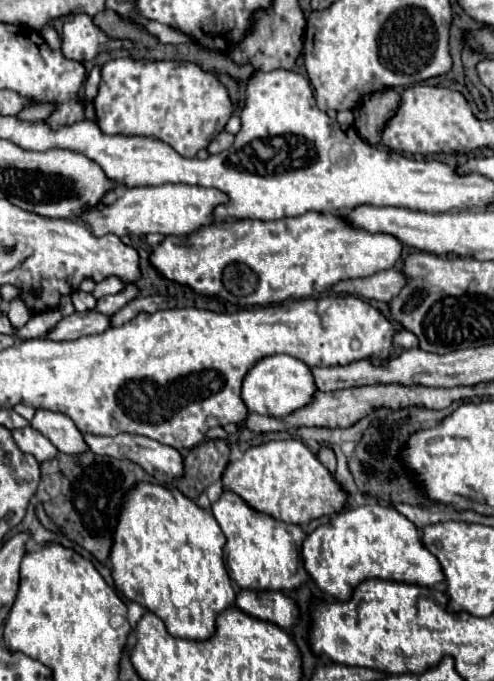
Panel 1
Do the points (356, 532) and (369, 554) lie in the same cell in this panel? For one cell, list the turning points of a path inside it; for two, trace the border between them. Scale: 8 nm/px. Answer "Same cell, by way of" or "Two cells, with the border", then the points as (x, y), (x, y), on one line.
Same cell, by way of (360, 543)

